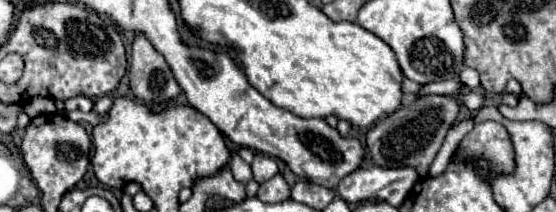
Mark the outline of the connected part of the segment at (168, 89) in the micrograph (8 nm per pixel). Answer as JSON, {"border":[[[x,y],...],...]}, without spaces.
{"border":[[[138,31],[134,33],[132,43],[132,61],[130,61],[130,89],[136,97],[144,101],[168,101],[180,93],[180,87],[164,59],[154,45]]]}

